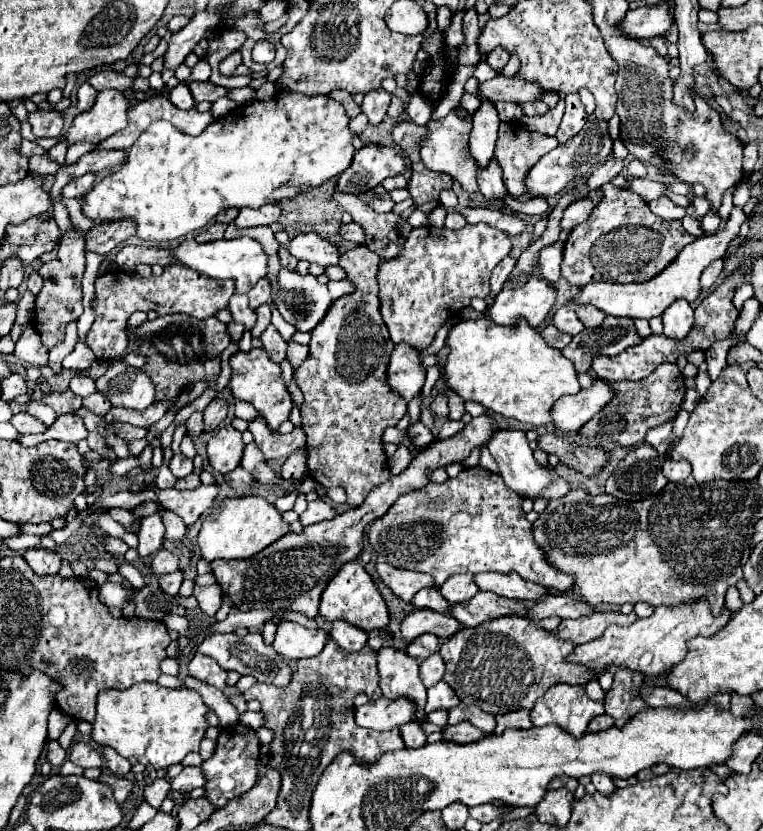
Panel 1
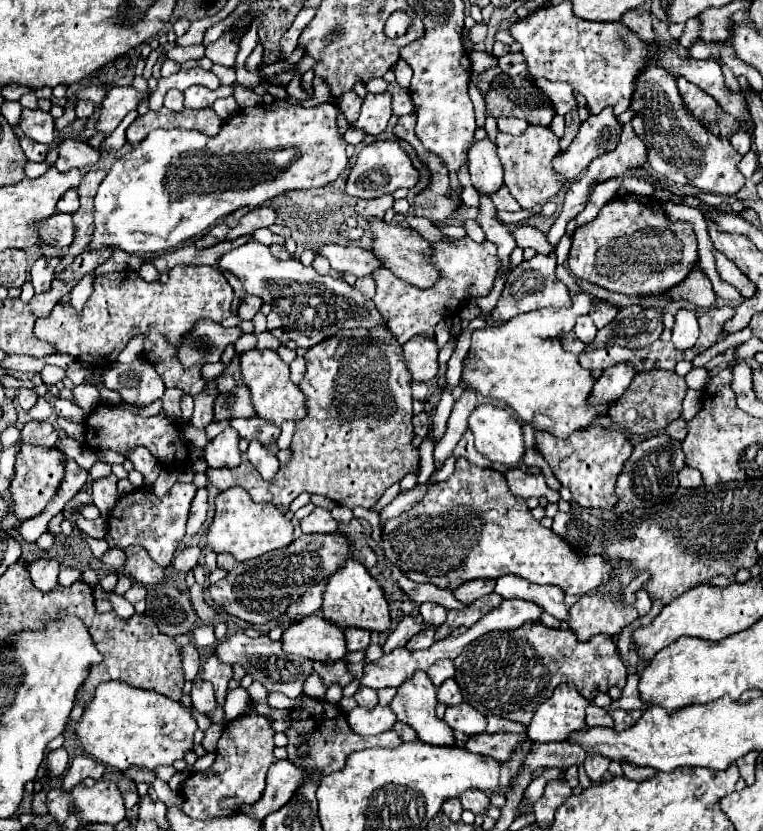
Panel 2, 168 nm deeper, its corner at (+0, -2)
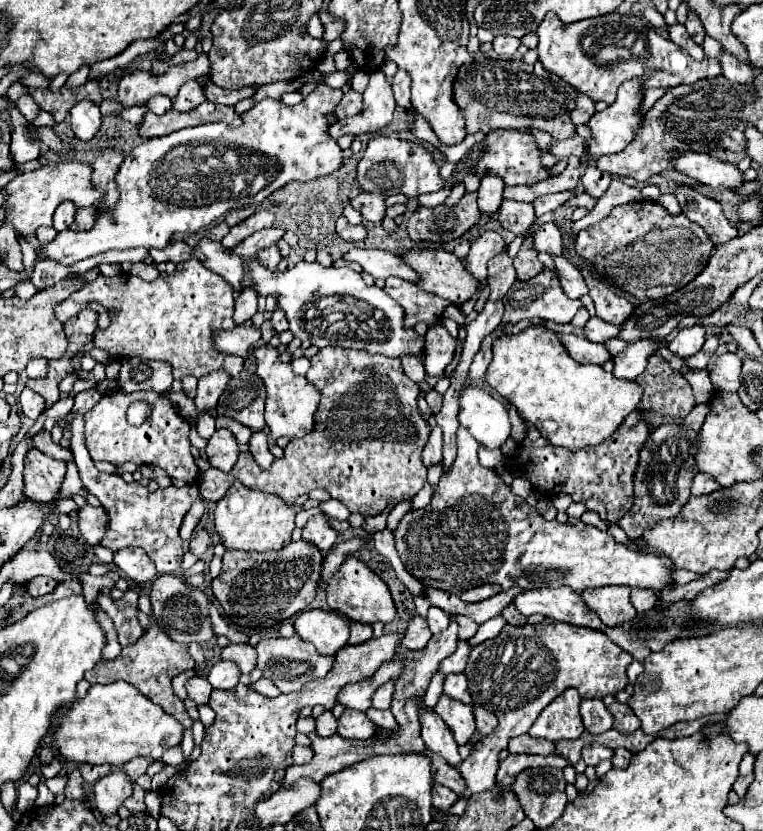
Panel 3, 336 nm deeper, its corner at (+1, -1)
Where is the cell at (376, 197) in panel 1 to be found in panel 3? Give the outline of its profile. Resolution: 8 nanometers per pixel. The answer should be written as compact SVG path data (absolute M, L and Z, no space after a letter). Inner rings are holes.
M360 191L350 203L354 209L358 209L362 213L362 217L368 223L382 223L384 213L386 213L386 205L384 205L384 197L380 197L378 193Z

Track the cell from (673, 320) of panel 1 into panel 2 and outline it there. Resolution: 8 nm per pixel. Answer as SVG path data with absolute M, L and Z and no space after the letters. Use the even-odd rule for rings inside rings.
M679 308L675 314L675 326L673 326L673 344L679 350L687 350L693 348L693 344L697 342L699 336L699 324L697 324L697 316L693 310L689 308Z

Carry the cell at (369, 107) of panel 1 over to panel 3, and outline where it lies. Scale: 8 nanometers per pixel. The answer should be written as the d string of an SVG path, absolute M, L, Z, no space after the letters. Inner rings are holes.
M376 71L370 75L368 89L364 91L364 109L362 113L346 119L344 123L334 123L328 131L334 139L338 139L344 133L350 135L362 135L368 131L376 131L386 127L392 121L392 113L396 109L396 101L392 95L392 87L386 81L382 71Z

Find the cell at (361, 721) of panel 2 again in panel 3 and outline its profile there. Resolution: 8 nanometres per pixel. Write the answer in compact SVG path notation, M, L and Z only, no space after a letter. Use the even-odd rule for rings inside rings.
M344 709L338 719L338 735L344 739L368 739L376 733L376 725L356 709Z

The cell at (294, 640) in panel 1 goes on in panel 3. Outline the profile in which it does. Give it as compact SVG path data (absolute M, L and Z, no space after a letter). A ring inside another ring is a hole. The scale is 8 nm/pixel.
M304 611L296 617L294 627L304 641L316 645L316 649L324 655L334 655L342 649L350 635L350 621L336 611Z

